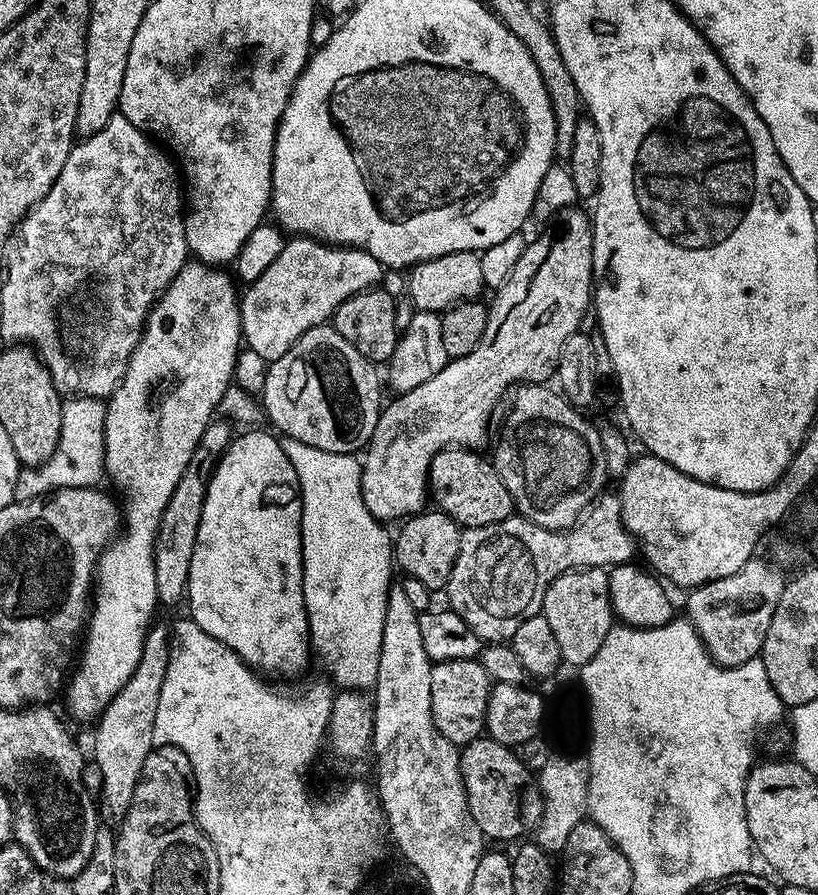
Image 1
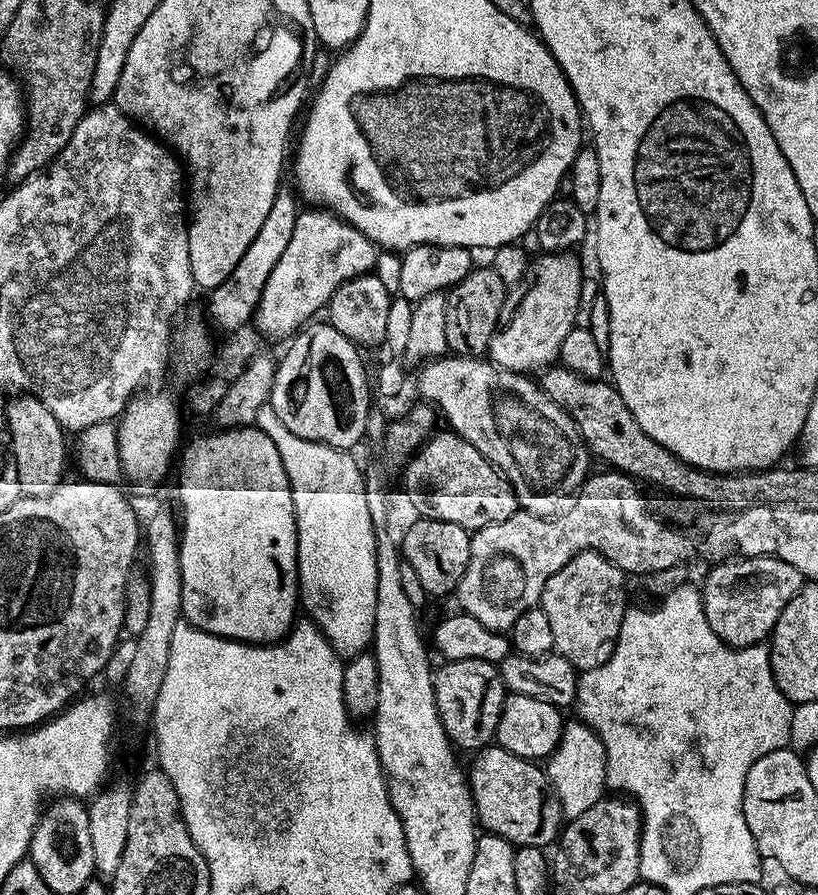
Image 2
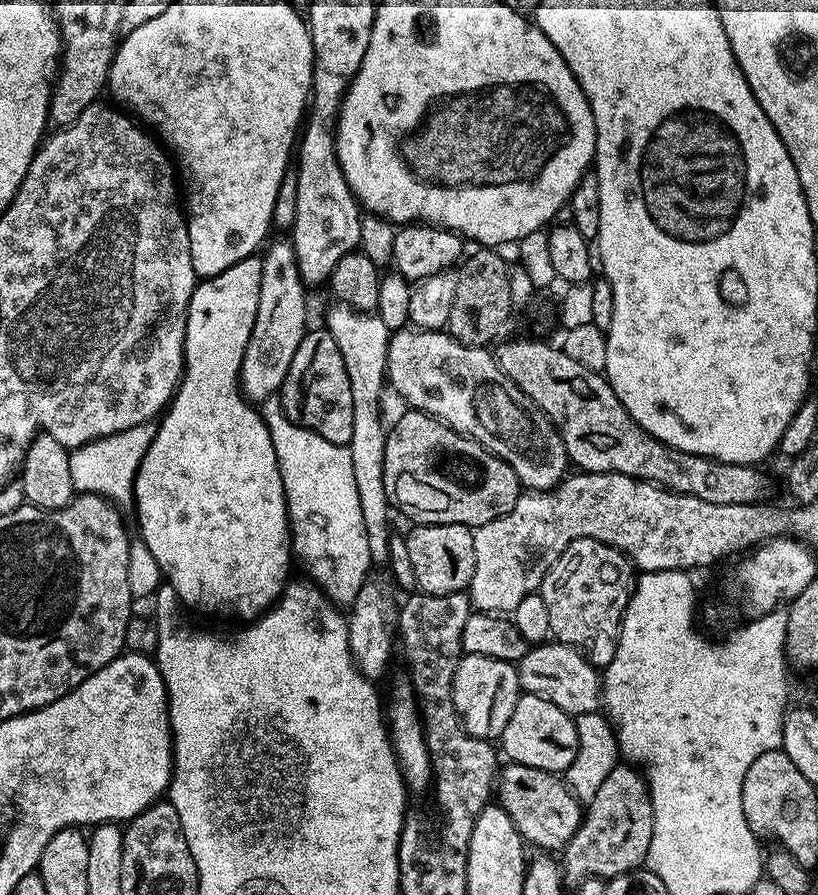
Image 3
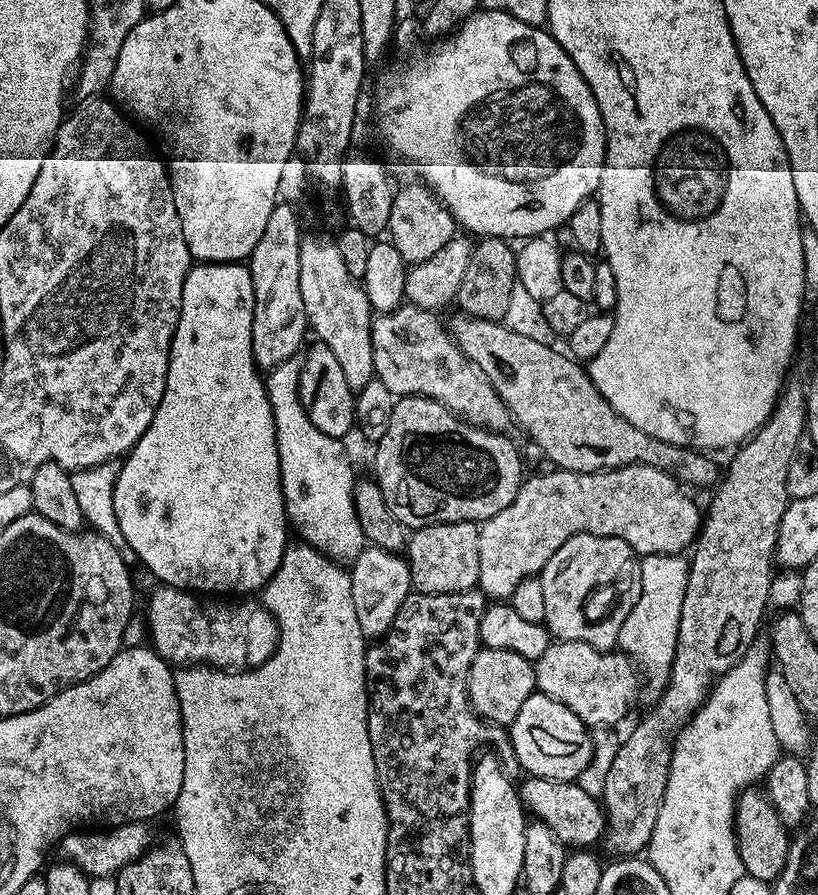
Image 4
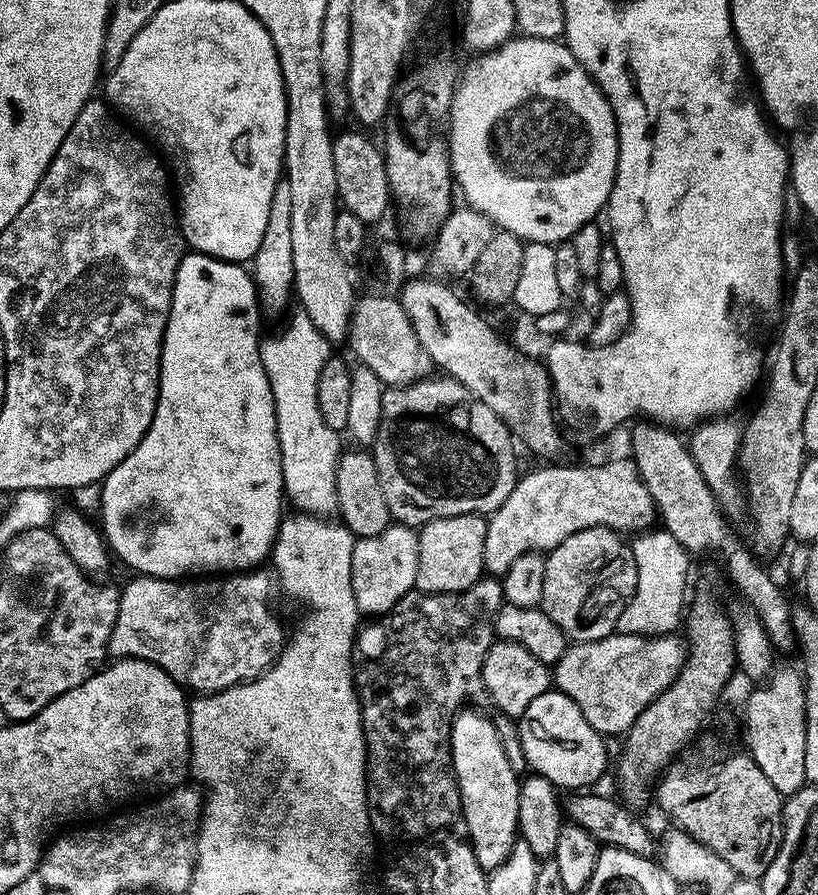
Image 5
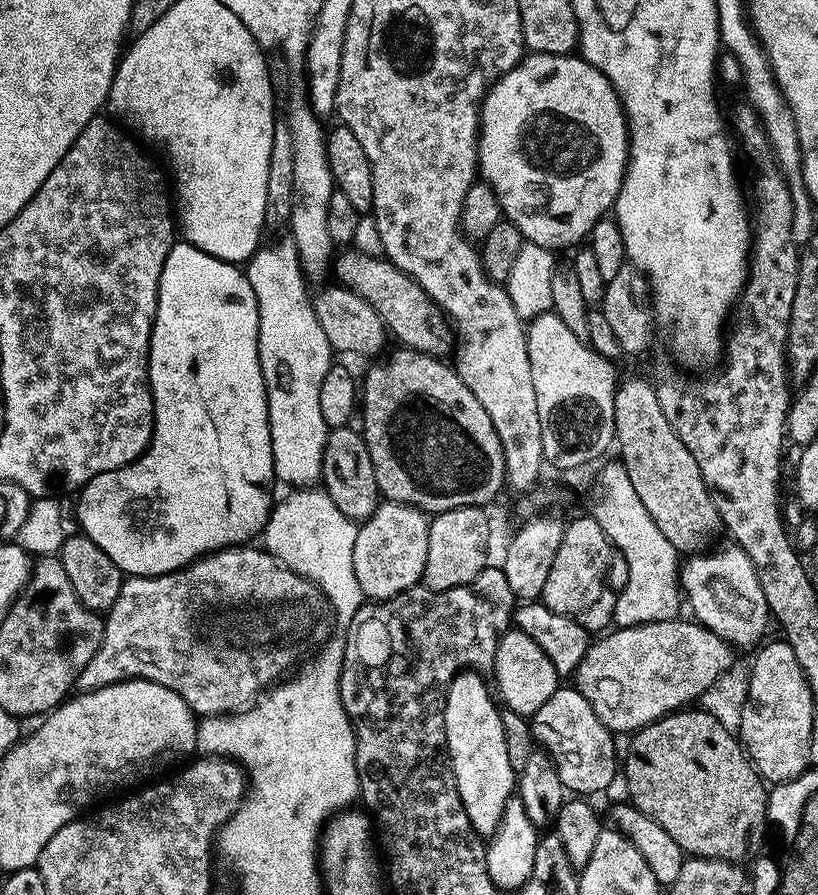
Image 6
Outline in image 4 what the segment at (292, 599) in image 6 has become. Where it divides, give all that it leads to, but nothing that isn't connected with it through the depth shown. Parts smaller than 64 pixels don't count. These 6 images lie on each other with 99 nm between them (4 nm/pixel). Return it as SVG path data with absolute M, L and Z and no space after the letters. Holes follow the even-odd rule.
M167 586L157 587L157 592L148 600L148 628L152 631L151 647L163 660L167 660L173 666L207 666L210 668L223 668L225 670L247 670L257 668L264 664L274 654L276 644L280 640L280 627L276 624L276 619L268 613L263 603L256 598L244 598L241 604L231 604L228 598L209 598L204 594L197 594L191 590L182 588L170 588Z

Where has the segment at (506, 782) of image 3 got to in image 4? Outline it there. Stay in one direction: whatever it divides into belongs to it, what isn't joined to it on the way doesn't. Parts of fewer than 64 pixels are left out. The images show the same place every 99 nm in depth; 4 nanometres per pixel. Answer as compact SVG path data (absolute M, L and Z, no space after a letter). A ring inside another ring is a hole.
M528 776L525 784L519 785L520 803L535 819L541 820L560 841L572 850L588 850L604 837L606 817L604 805L599 799L591 797L582 786L570 780L551 780L541 776Z

